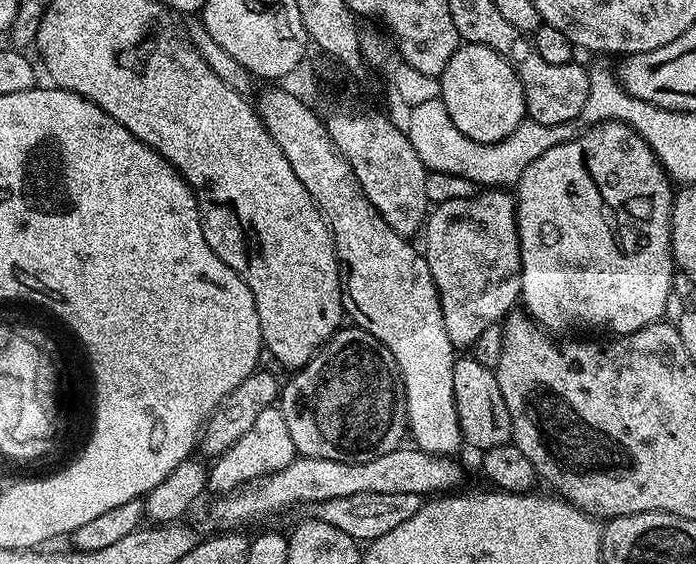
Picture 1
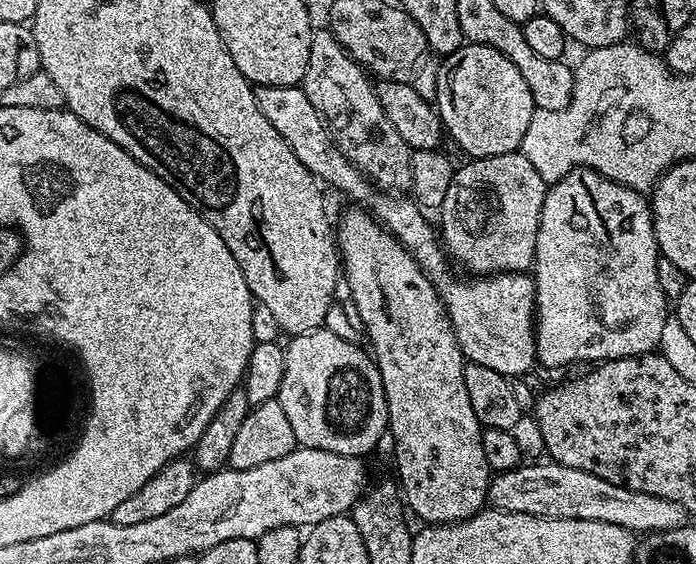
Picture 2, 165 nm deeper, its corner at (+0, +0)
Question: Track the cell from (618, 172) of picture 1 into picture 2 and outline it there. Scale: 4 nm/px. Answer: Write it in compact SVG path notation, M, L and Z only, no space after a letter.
M576 168L551 185L542 202L538 242L530 269L536 281L536 358L548 368L564 368L575 360L603 362L643 356L660 347L670 301L658 286L660 248L652 229L649 201L589 168Z

